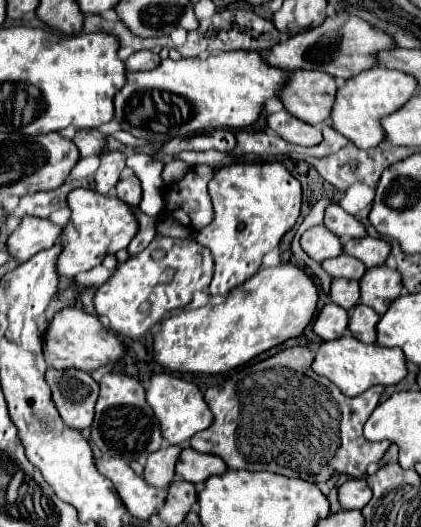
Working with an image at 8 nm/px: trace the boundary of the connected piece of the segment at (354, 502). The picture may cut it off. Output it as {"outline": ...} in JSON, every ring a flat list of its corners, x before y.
{"outline":[[364,478,348,480,338,488,338,500,344,510,352,510,352,508,362,510,370,502,370,498,372,498,372,490,368,488]]}

